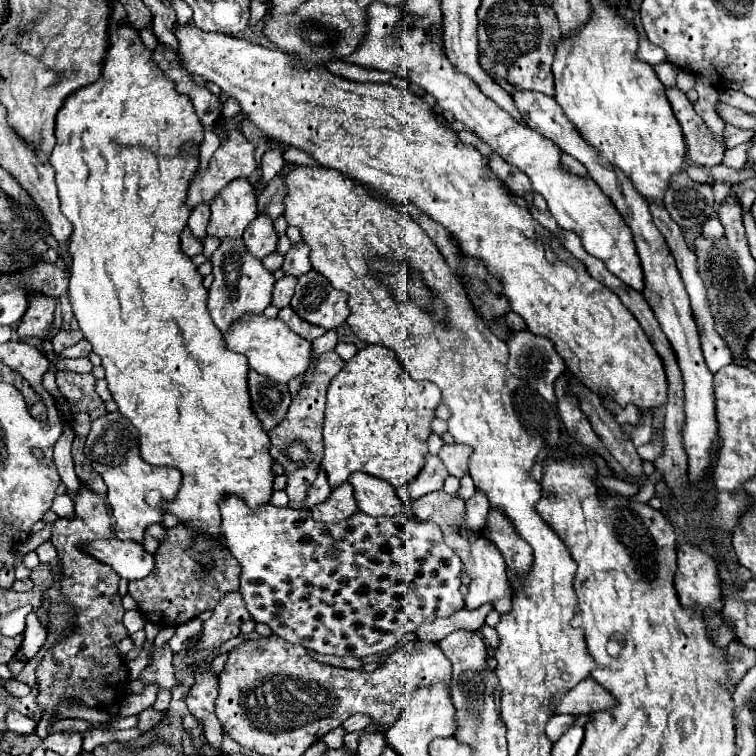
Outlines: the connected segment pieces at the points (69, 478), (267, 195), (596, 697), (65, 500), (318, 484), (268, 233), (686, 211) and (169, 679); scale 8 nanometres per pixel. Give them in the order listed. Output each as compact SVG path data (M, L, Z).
M64 421L64 435L58 439L56 447L54 447L54 461L56 461L56 469L60 473L62 483L66 485L68 495L72 495L72 491L78 487L78 477L74 473L74 461L70 455L70 447L72 447L72 439L74 439L74 431L72 431L72 421Z
M270 181L266 189L258 195L258 213L268 215L276 221L282 215L282 201L280 201L280 181Z
M590 677L578 683L564 695L552 697L552 711L554 713L568 713L568 715L590 715L594 711L612 707L610 693L596 685Z
M58 495L54 499L54 505L52 505L52 511L58 515L58 517L72 517L74 509L72 509L72 499L68 495Z
M320 469L320 473L318 473L318 477L316 477L316 481L314 481L314 485L308 489L306 509L310 509L312 505L318 505L318 503L322 503L322 501L326 501L328 495L330 495L330 491L332 491L332 487L330 487L330 483L328 483L326 471Z
M258 215L252 225L248 225L248 229L244 231L244 245L248 249L248 253L256 259L264 259L270 253L276 251L276 233L272 229L272 221L268 221L264 215Z
M684 171L678 173L666 193L666 211L682 229L704 225L716 217L712 185L694 183Z
M169 645L156 649L156 655L153 655L152 665L147 666L141 673L139 679L148 681L148 683L158 683L160 687L172 689L176 685L174 671L172 671L173 652Z

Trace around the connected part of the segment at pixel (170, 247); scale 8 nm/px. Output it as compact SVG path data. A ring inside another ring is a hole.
M116 5L116 9L112 11L112 25L108 29L110 51L106 57L106 65L102 69L102 77L96 83L86 85L84 89L70 95L64 101L62 109L58 111L58 121L56 121L56 145L54 145L54 151L50 155L50 163L56 169L60 209L64 213L64 217L74 227L74 231L68 239L68 253L72 257L68 299L70 299L74 317L80 325L80 331L84 333L84 339L88 339L92 343L92 351L102 359L108 389L110 389L114 401L118 403L120 413L124 413L132 421L132 425L138 429L138 433L142 437L142 451L140 451L142 459L150 465L178 467L182 473L180 491L172 503L162 505L164 511L174 513L182 523L188 523L192 529L196 529L200 533L204 531L204 533L210 533L212 537L220 537L218 501L222 495L226 495L226 493L240 495L252 507L270 501L274 475L270 469L272 457L268 453L268 435L264 433L260 421L256 419L256 415L252 413L252 407L250 407L248 385L246 385L246 375L250 369L248 361L244 355L238 355L226 347L220 329L216 329L216 325L208 317L208 309L204 307L204 299L208 297L208 291L202 285L202 275L196 271L196 265L192 265L192 261L180 249L180 233L186 227L186 221L190 217L190 207L184 201L186 201L186 193L188 193L188 181L192 179L192 175L198 167L198 157L196 155L178 157L178 151L186 141L196 141L196 143L202 141L202 125L200 125L188 97L184 97L182 93L176 93L174 85L166 79L162 69L154 63L152 51L144 47L138 33L132 31L130 25L124 25L124 21L120 21L120 17L124 17L124 9L120 9L120 5Z

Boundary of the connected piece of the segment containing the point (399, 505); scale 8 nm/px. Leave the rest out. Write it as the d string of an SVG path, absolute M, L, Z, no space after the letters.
M356 471L348 477L348 483L354 487L356 505L360 511L374 517L392 517L396 513L408 513L410 517L414 517L412 511L404 507L404 503L398 497L398 491L388 481Z

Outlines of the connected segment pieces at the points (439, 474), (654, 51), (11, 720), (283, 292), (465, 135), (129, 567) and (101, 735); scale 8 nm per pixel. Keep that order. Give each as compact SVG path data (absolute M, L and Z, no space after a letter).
M426 455L426 465L416 475L416 479L408 485L408 493L412 499L420 499L432 491L440 491L446 477L448 473L444 473L442 461L436 455Z
M638 33L638 37L640 37L640 41L638 41L638 59L640 59L640 61L644 61L644 63L648 63L648 65L652 65L652 67L666 61L664 49L656 47L654 43L650 43L646 35L640 35L640 33Z
M10 710L6 715L6 723L9 730L22 733L22 731L29 731L30 723L36 722L17 711Z
M282 277L280 281L276 281L274 285L274 293L272 293L272 303L282 309L290 303L292 295L294 295L294 285L296 285L296 279L294 277Z
M461 131L458 133L458 136L460 140L465 143L465 144L471 144L473 145L476 149L484 155L485 158L490 155L490 153L493 153L491 147L488 147L485 143L483 143L478 137L476 137L472 132L470 131Z
M132 539L92 541L84 545L84 549L98 561L104 561L106 565L110 565L126 581L144 579L156 565L154 555L148 553L140 543Z
M138 727L134 729L124 729L124 731L90 731L84 735L84 751L94 751L94 747L98 745L108 745L108 743L122 743L122 741L130 741L140 737L142 731Z

